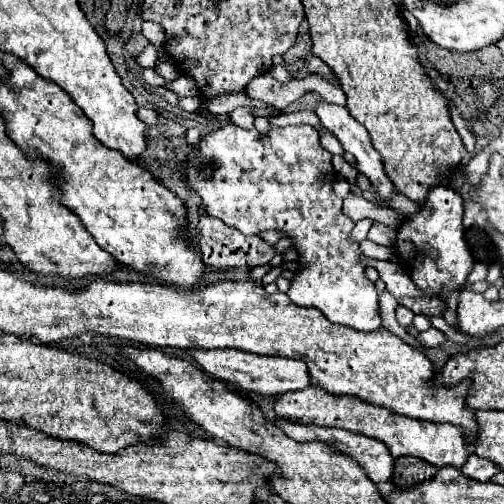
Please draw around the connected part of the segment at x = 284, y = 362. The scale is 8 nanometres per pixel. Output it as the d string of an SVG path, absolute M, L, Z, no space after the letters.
M191 350L191 356L197 360L197 364L211 374L217 380L223 382L231 382L243 390L253 390L265 396L273 396L273 394L281 394L281 392L289 392L289 390L303 390L311 384L311 376L309 376L309 368L303 360L295 360L295 358L281 358L281 356L259 356L259 354L251 354L251 352L243 352L243 350Z

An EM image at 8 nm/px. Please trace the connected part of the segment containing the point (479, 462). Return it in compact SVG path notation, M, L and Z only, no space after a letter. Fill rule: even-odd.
M471 454L461 470L465 472L465 476L471 476L473 480L489 482L491 476L499 472L499 466L493 464L491 460L487 460L487 458L479 458L477 454Z

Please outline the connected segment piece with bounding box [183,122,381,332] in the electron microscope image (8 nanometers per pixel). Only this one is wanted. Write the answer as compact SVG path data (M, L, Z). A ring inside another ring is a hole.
M233 122L201 136L197 146L189 146L183 164L185 186L197 194L209 216L223 220L225 224L237 228L243 234L259 234L263 230L281 230L283 236L291 236L293 244L303 258L303 268L291 280L287 296L297 306L319 308L331 322L345 324L357 330L377 330L381 326L379 304L375 284L363 274L363 264L359 262L359 244L347 240L353 222L341 210L341 198L333 192L333 182L337 172L331 164L333 154L321 146L319 132L313 126L271 126L263 136L257 128L245 130Z

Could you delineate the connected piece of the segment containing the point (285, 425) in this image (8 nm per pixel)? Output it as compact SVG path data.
M275 418L275 424L281 426L281 430L291 436L293 440L297 442L311 442L311 440L323 440L327 444L331 444L335 450L341 450L343 454L351 456L365 472L367 476L377 484L377 482L387 482L391 480L393 476L393 468L395 468L395 458L391 456L389 448L379 442L379 440L373 440L369 436L363 436L363 434L353 434L349 430L343 430L343 428L327 428L327 426L305 426L305 424L295 424L295 422L287 422L287 420L281 420L281 418Z

